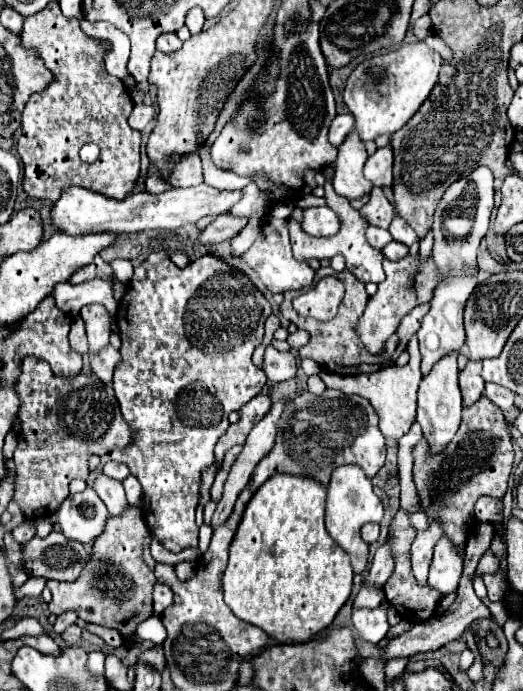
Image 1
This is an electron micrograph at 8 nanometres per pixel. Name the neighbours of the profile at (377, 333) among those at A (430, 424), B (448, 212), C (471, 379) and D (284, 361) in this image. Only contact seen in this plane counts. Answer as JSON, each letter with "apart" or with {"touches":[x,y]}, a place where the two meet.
{"A":"apart","B":{"touches":[440,274]},"C":"apart","D":"apart"}

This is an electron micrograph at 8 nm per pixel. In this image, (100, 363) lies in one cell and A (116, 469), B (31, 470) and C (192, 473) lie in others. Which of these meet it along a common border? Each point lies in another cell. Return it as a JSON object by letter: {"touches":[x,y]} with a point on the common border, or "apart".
{"A":"apart","B":{"touches":[100,379]},"C":{"touches":[116,366]}}

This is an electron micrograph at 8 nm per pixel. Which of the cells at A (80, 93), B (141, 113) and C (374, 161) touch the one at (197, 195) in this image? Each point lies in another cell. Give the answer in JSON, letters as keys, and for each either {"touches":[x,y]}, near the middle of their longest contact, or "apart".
{"A":{"touches":[91,191]},"B":"apart","C":"apart"}

